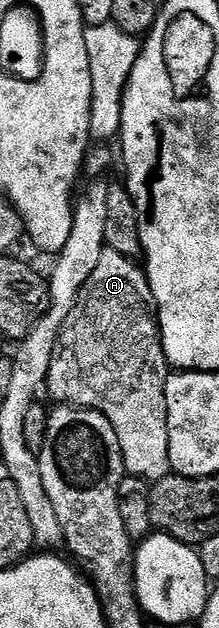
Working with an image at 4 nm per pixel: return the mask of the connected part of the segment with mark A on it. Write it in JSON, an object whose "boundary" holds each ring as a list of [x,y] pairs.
{"boundary":[[[109,249],[102,252],[96,269],[92,269],[92,277],[88,277],[84,289],[80,289],[76,309],[68,313],[68,321],[64,321],[60,329],[45,390],[50,391],[55,404],[89,407],[91,411],[99,411],[101,415],[108,417],[120,441],[126,475],[157,481],[171,474],[166,412],[168,364],[162,348],[162,335],[158,331],[158,320],[148,302],[150,286],[146,273],[136,264],[138,263],[133,258],[122,256],[118,252]]]}

